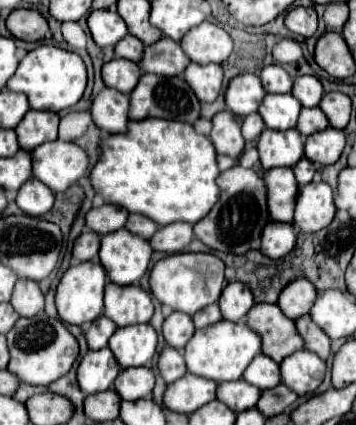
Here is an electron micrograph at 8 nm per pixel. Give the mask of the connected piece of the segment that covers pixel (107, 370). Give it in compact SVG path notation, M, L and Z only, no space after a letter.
M108 347L100 351L88 351L78 365L80 389L86 395L112 389L120 371L122 367L116 363L116 357Z

